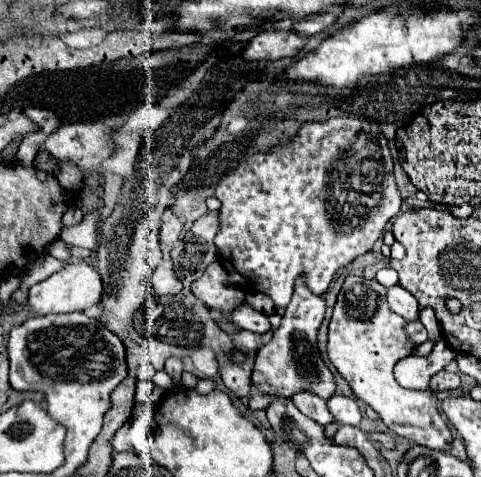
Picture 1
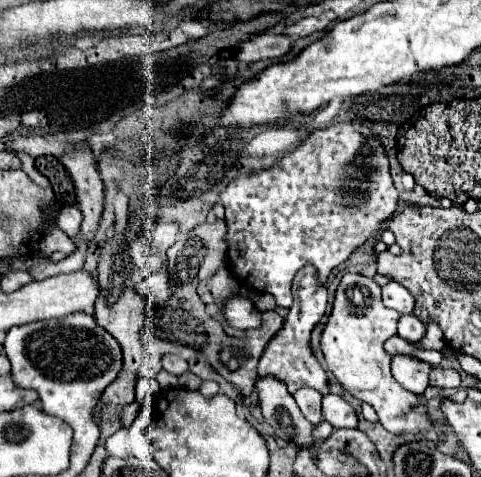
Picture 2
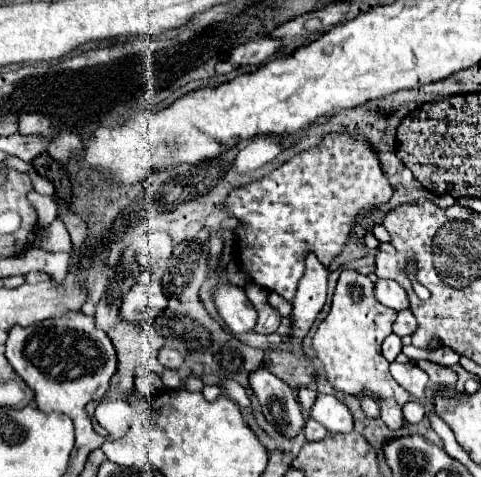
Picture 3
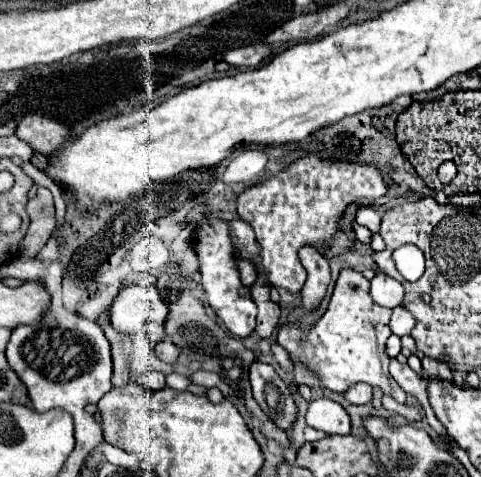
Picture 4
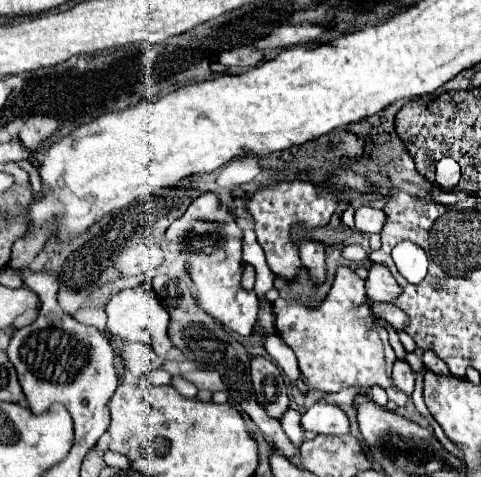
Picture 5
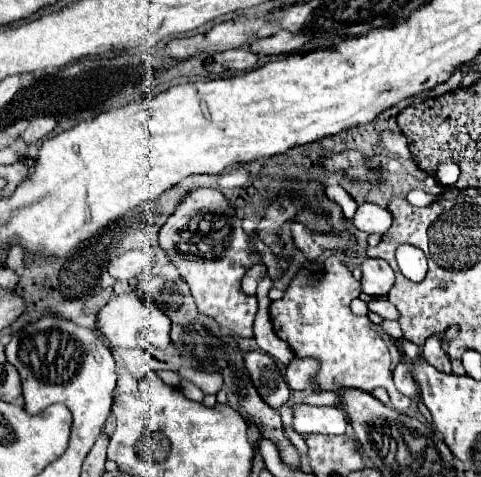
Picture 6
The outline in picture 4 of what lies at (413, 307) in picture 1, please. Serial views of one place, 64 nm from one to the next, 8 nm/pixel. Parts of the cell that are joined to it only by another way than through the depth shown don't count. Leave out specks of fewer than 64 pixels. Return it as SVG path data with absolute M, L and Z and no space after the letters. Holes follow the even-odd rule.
M376 270L376 276L370 280L370 296L376 304L386 308L396 308L402 304L404 288L394 278Z

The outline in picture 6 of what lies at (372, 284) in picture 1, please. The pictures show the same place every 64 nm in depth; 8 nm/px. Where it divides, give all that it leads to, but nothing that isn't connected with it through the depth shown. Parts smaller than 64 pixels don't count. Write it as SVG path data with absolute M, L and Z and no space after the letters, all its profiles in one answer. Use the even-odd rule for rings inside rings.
M330 256L322 270L302 268L290 282L286 296L270 304L270 320L276 334L288 342L298 358L318 358L322 368L318 384L322 390L352 386L372 392L372 386L384 386L396 410L406 410L410 398L402 396L392 382L392 354L388 338L382 336L380 326L368 316L354 316L350 302L360 296L360 282L346 272L346 266Z

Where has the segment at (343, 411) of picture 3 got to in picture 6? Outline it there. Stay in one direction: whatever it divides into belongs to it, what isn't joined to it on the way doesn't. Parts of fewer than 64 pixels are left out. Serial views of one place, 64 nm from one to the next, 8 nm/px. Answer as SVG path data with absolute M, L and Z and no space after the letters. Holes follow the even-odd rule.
M292 404L292 426L298 434L344 434L348 418L334 406Z

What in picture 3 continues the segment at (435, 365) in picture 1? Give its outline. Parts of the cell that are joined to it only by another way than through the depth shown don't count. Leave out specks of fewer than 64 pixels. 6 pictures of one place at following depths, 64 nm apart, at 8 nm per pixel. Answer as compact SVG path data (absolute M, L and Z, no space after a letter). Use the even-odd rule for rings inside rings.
M392 362L390 364L390 372L392 378L416 400L424 400L426 398L426 388L428 388L428 374L424 370L420 370L418 366L412 364L400 364L400 362Z

